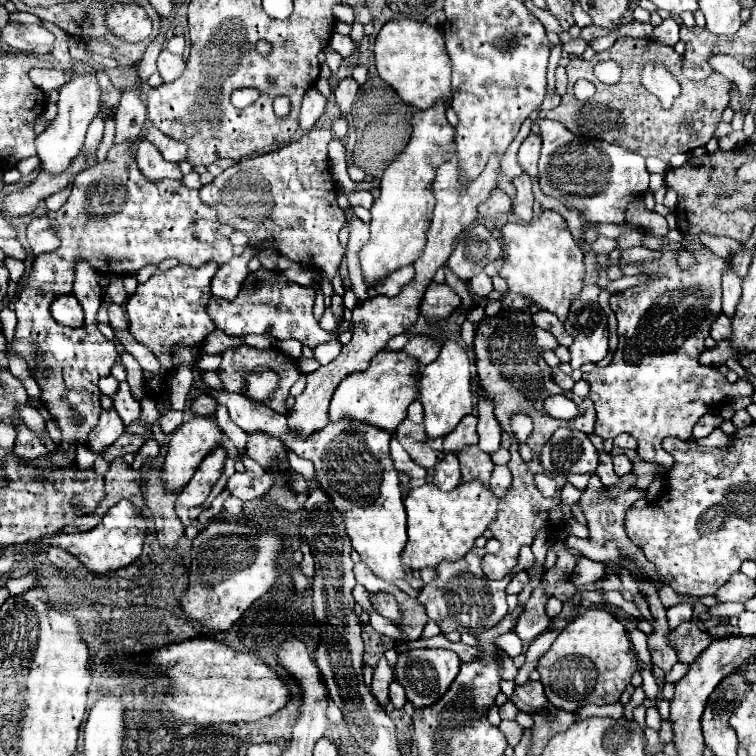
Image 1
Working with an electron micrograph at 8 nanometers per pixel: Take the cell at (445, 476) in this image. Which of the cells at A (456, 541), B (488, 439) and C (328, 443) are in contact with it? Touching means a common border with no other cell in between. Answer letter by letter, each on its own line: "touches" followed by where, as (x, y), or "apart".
A: touches (445, 490)
B: apart
C: apart

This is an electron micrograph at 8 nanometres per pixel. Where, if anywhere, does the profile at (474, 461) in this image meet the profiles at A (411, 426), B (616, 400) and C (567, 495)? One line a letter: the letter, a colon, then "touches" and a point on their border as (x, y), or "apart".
A: apart
B: apart
C: apart

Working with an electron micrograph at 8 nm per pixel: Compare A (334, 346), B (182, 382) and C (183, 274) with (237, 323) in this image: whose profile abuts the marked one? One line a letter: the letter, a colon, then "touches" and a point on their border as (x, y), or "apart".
A: touches (325, 342)
B: apart
C: touches (209, 313)

